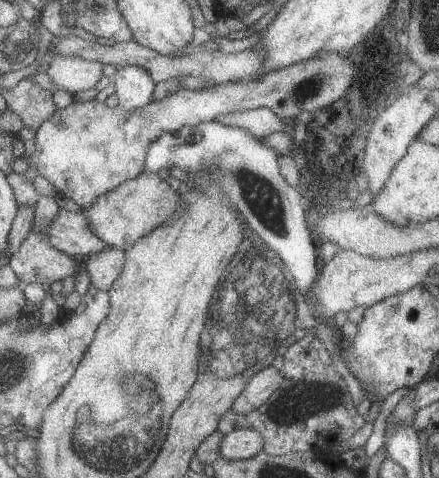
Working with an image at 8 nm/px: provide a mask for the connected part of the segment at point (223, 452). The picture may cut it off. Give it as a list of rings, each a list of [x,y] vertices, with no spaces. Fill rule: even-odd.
[[[247,427],[233,428],[220,444],[220,457],[226,459],[246,459],[262,450],[262,434]]]

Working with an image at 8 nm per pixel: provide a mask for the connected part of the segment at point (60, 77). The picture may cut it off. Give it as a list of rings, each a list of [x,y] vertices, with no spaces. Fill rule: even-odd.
[[[52,55],[49,59],[49,68],[45,73],[55,89],[61,88],[74,94],[93,88],[103,75],[101,70],[103,64],[97,61],[88,61],[73,55],[66,57]]]

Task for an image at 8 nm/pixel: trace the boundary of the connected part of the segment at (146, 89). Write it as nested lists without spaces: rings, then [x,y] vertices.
[[[118,67],[110,81],[115,84],[117,106],[125,110],[134,111],[152,101],[151,92],[155,83],[141,67]]]

